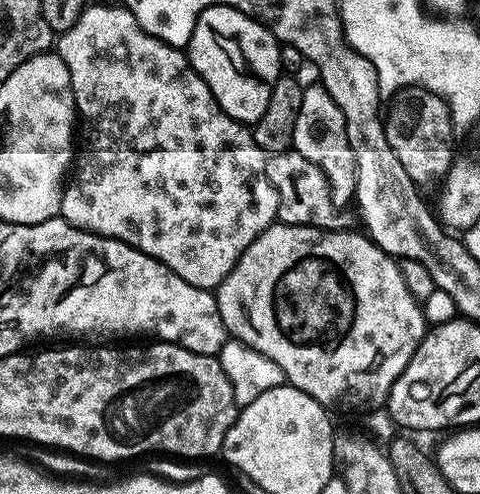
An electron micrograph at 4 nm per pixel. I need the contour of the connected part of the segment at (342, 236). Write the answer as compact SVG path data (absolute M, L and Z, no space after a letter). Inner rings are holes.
M274 222L273 226L259 233L259 237L251 241L251 245L247 245L235 266L227 273L227 277L216 287L215 294L219 317L223 317L226 332L239 342L246 343L251 349L263 353L263 357L271 357L271 361L275 361L275 365L283 369L288 386L297 387L303 393L315 397L315 401L319 401L327 409L333 409L336 403L342 403L349 411L373 411L376 407L386 406L391 385L397 380L399 373L407 369L407 361L411 361L415 349L423 341L427 324L422 304L409 292L403 281L398 260L383 249L379 249L368 235L360 230L357 230L358 232L353 230L326 231L320 227ZM305 255L323 255L323 257L327 255L329 259L337 261L353 281L357 293L359 309L353 333L333 353L315 347L313 349L293 347L279 335L279 331L273 325L271 287L285 267L289 267L297 257Z

